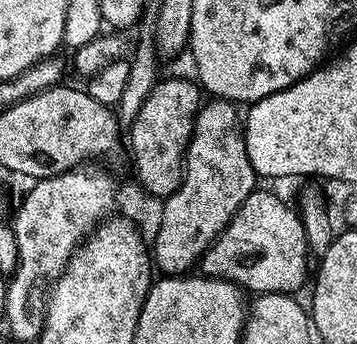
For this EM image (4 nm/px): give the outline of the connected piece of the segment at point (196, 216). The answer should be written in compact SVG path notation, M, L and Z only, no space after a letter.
M223 99L209 102L195 114L195 132L188 142L186 168L179 188L162 205L168 217L180 225L180 229L159 229L154 237L154 261L164 275L187 274L191 270L188 268L196 265L209 246L228 228L233 214L244 202L245 190L258 181L258 174L248 158L245 138L241 130L240 133L236 130L237 106Z

